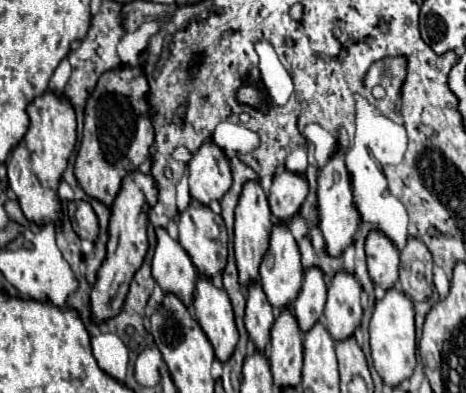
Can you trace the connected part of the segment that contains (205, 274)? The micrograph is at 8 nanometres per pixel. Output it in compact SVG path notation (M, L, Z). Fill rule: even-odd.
M192 202L184 212L178 214L178 230L180 230L178 242L182 244L182 248L190 256L196 272L202 278L214 278L216 274L224 272L226 258L228 258L228 250L226 250L228 234L226 234L226 226L218 214L214 214L208 206Z

